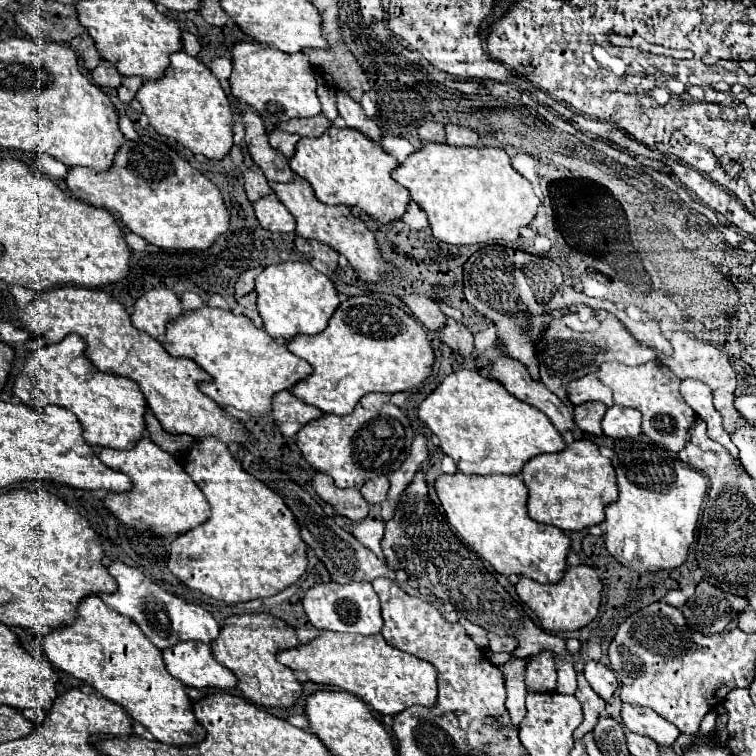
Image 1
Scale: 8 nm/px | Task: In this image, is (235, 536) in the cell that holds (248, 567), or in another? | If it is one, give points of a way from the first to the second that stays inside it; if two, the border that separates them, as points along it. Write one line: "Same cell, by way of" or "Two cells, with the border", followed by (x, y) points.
Same cell, by way of (240, 550)

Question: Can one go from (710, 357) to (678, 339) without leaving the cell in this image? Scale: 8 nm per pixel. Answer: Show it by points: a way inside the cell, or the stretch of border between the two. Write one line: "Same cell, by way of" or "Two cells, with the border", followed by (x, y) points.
Same cell, by way of (683, 353)

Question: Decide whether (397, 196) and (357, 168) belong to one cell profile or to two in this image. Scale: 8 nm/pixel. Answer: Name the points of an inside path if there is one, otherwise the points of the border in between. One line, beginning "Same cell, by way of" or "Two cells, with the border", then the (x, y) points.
Same cell, by way of (392, 193)

